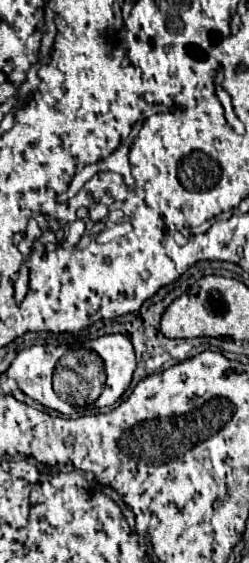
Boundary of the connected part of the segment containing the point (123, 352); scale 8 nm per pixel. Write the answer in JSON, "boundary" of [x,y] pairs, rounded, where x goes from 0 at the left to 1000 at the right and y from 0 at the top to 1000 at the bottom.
{"boundary":[[[458,591],[349,604],[317,611],[317,618],[329,615],[386,623],[426,652],[434,691],[410,694],[410,702],[386,712],[386,723],[426,723],[466,716],[490,705],[490,698],[514,691],[530,663],[546,655],[546,634],[522,602],[482,591]]]}

